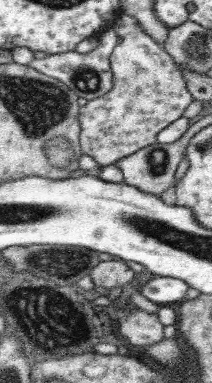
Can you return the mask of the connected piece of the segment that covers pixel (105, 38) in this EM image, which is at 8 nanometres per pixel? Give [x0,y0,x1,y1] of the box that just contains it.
[28,28,120,101]

